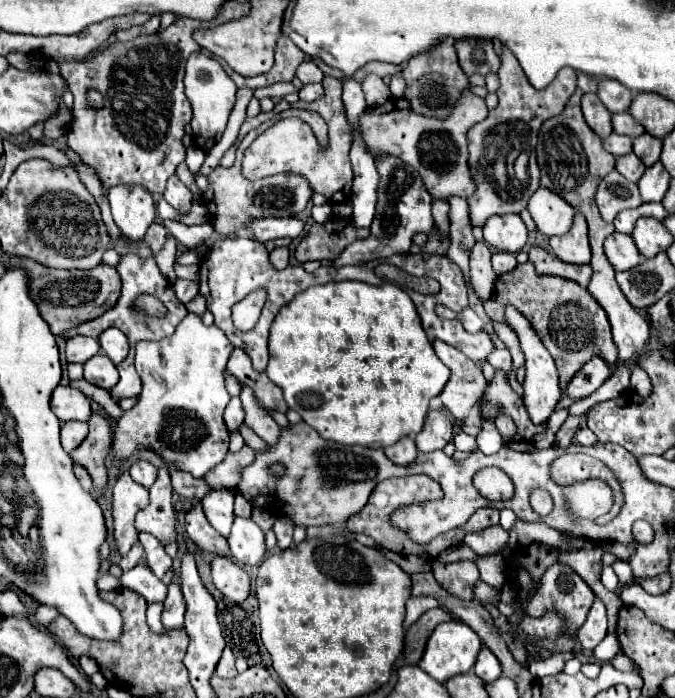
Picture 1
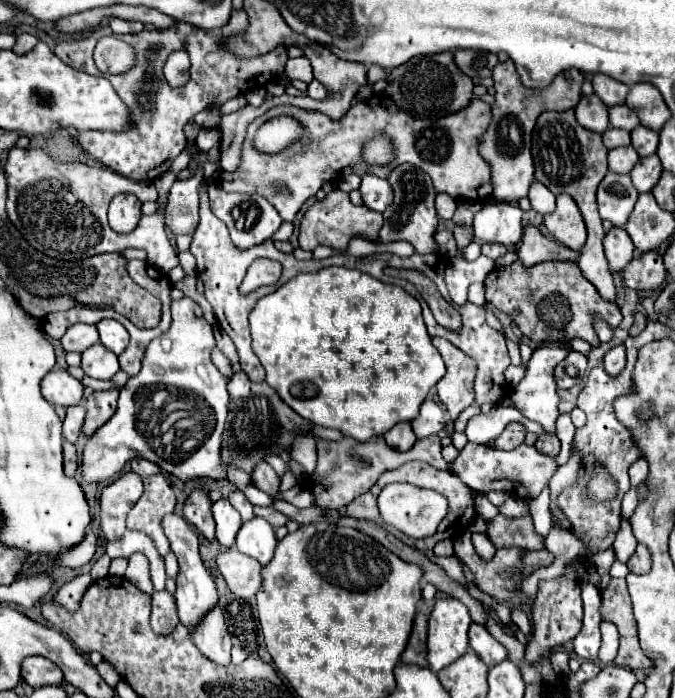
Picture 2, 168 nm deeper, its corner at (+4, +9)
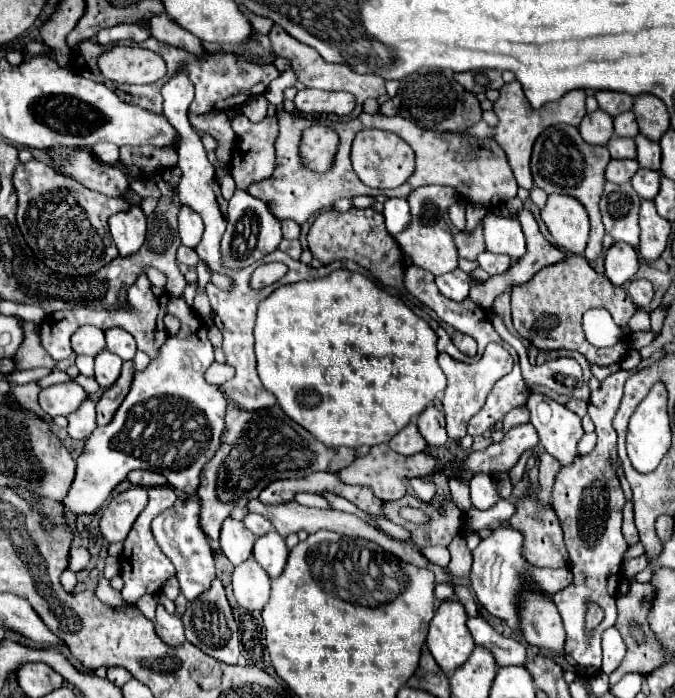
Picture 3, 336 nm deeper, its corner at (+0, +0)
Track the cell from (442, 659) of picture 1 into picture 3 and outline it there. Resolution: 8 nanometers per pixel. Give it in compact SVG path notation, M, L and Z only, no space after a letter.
M444 600L432 622L428 634L428 650L438 666L448 674L462 666L474 650L474 640L466 628L466 610L458 600Z

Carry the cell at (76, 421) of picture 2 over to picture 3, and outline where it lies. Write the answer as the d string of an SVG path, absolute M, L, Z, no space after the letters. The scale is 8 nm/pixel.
M86 398L76 412L68 416L68 434L76 440L84 440L94 432L96 428L96 410L94 410L94 400Z

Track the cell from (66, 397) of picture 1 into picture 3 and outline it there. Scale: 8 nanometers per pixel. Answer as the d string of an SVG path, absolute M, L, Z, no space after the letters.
M64 382L64 384L42 388L38 402L40 402L40 408L54 418L58 414L62 416L72 414L78 408L78 404L82 404L84 398L86 398L86 392L82 386L78 386L76 382Z

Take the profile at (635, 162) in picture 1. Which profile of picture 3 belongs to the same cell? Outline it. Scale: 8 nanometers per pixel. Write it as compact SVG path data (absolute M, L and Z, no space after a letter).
M610 160L608 168L606 168L606 180L614 182L614 184L630 182L630 178L636 174L638 168L640 166L636 160Z

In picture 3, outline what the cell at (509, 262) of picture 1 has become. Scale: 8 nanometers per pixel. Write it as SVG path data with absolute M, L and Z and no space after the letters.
M482 252L478 256L478 264L482 270L486 270L488 274L502 274L510 268L510 258L502 256L502 254L492 254L492 252Z

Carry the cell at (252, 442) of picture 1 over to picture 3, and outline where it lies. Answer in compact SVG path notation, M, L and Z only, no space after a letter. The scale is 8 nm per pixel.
M300 494L296 498L296 502L302 504L302 506L314 506L314 508L326 508L326 510L332 508L330 502L326 498L322 498L320 494Z

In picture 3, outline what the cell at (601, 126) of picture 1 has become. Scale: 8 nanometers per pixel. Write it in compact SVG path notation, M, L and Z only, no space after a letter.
M590 112L584 116L582 124L580 124L580 134L588 144L596 144L596 146L606 146L606 142L612 138L614 128L612 128L612 118L602 112Z

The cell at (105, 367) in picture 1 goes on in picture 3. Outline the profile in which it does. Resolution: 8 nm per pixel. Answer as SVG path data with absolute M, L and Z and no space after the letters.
M102 350L96 356L96 382L100 384L100 388L110 388L118 380L120 368L122 368L122 360L112 352Z

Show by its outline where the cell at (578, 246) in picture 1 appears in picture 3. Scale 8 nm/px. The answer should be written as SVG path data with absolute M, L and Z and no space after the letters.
M550 194L540 216L560 250L570 254L584 252L590 226L586 208L578 200L562 194Z

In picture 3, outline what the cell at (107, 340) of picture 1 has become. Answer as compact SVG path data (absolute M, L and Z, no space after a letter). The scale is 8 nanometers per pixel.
M122 328L106 330L106 348L122 360L132 360L136 354L136 340Z

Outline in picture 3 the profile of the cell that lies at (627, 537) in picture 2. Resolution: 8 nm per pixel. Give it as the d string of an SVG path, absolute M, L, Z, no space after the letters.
M628 500L624 504L624 524L622 524L622 534L630 546L638 542L638 530L634 526L634 512L632 512L632 502Z

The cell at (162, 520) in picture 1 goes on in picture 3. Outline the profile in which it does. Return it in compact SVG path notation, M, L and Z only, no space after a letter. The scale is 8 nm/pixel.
M160 486L160 488L150 488L148 490L148 504L142 510L142 514L138 516L138 520L134 522L128 538L124 540L124 552L120 556L120 576L124 580L124 590L122 590L122 598L128 604L134 604L140 596L144 594L160 594L162 586L174 576L174 566L170 564L170 560L164 556L164 552L158 548L152 532L150 532L150 522L154 520L154 516L158 516L162 510L170 508L176 502L176 492L168 486Z

